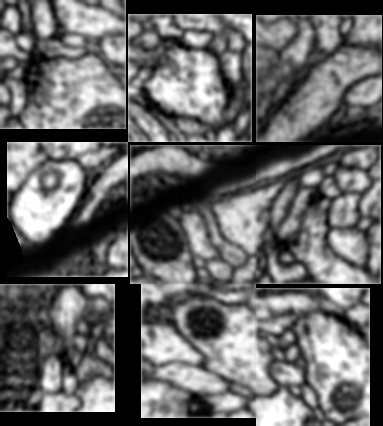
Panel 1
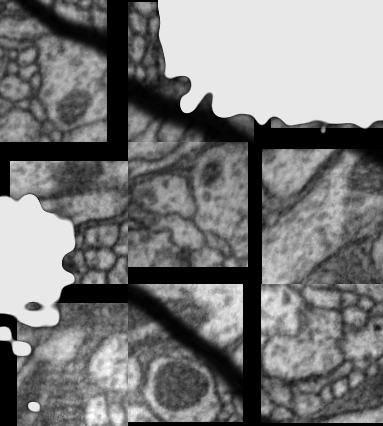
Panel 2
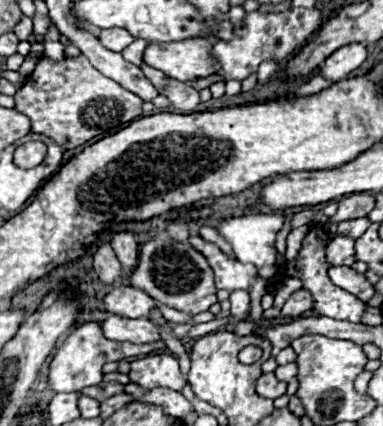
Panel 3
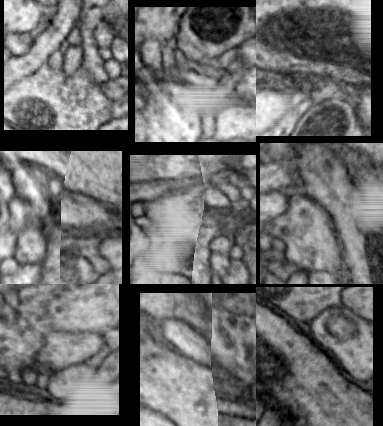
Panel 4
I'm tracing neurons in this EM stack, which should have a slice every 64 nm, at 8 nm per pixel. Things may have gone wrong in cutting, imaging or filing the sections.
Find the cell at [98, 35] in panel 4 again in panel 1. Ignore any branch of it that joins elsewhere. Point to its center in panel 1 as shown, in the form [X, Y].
[12, 20]

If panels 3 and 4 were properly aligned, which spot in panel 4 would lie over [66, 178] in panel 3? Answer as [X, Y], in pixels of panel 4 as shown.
[305, 350]

